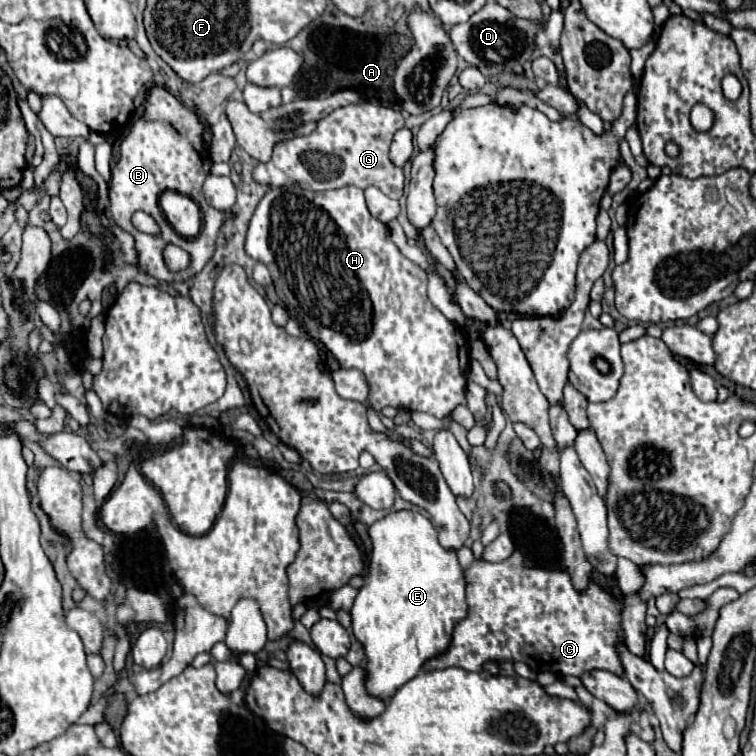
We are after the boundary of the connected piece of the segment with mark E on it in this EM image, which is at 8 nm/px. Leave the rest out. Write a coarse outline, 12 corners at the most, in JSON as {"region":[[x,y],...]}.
{"region":[[389,512],[351,608],[389,700],[451,644],[465,576],[429,518]]}

